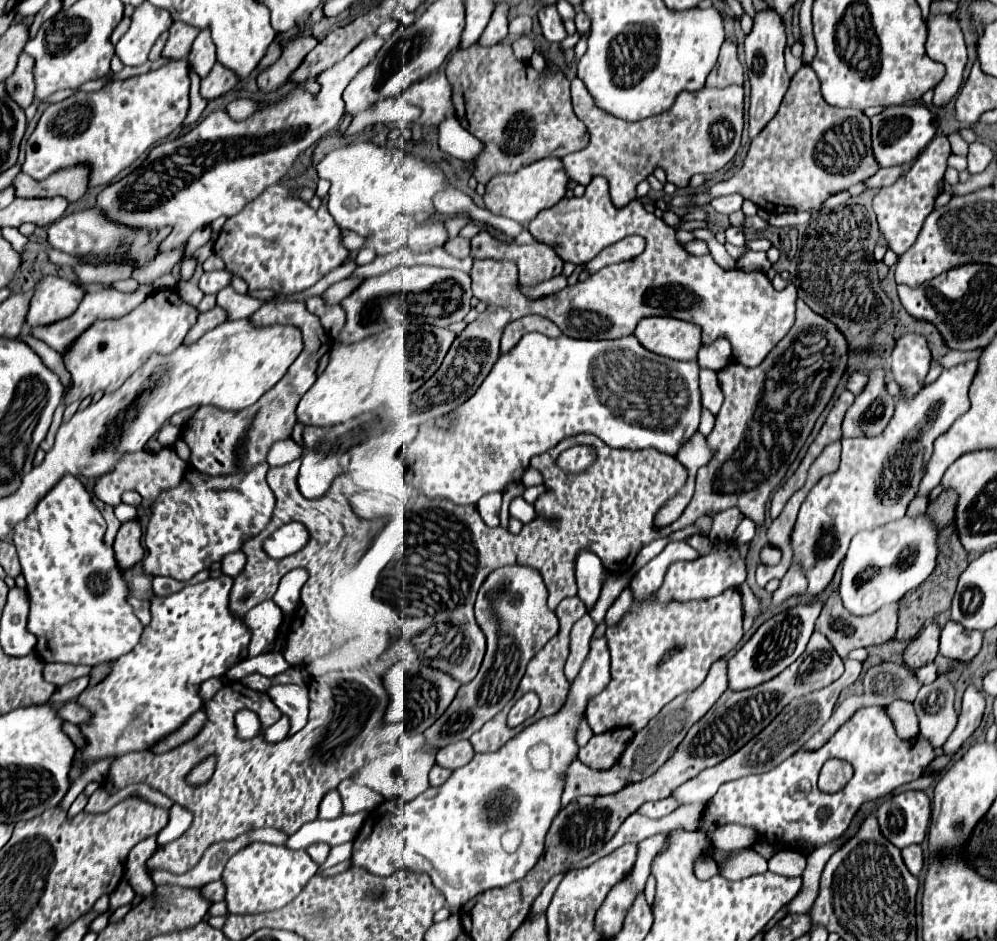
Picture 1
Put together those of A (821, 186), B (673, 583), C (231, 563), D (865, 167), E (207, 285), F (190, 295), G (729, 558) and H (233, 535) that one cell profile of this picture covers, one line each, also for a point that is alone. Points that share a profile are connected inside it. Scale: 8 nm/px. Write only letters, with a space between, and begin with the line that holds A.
A D
B G
C
E
F
H

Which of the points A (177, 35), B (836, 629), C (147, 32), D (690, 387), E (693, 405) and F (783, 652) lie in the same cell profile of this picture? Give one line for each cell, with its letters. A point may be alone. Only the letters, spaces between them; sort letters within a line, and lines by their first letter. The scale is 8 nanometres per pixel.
A
B
C
D E
F

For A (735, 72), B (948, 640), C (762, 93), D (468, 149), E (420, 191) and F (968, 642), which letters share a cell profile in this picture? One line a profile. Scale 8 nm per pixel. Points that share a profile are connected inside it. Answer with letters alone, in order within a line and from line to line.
A
B F
C
D
E

